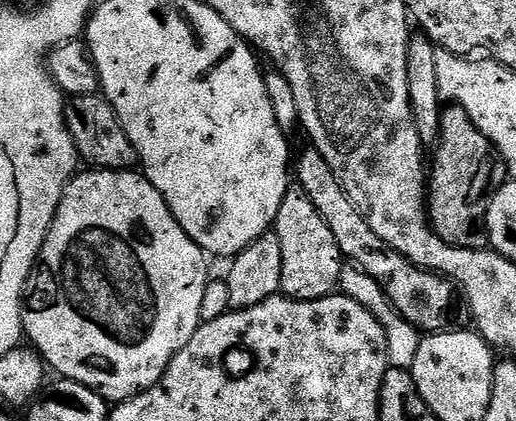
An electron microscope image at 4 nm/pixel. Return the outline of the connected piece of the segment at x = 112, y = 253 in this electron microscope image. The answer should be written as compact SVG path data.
M93 169L88 173L77 172L71 183L64 188L62 199L58 203L56 218L52 221L50 231L40 248L40 258L36 261L35 270L24 290L24 310L22 311L22 323L24 324L23 336L30 340L31 348L35 349L44 359L44 364L52 369L61 378L69 381L77 381L86 387L90 387L98 395L102 395L110 403L129 401L131 397L138 396L142 391L154 387L160 383L166 367L190 343L194 331L200 326L200 310L202 295L210 280L206 254L199 245L182 231L178 219L170 211L166 199L151 183L145 179L143 172L129 171L126 169Z

